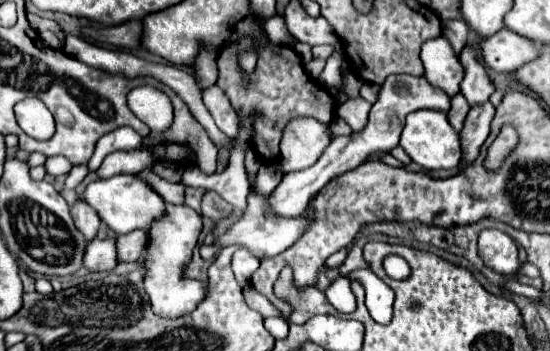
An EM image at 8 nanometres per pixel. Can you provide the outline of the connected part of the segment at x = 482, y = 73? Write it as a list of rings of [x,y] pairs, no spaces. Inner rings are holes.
[[[469,46],[463,48],[459,60],[461,60],[463,70],[465,70],[465,76],[461,80],[461,94],[465,96],[469,106],[487,102],[495,88],[487,76],[485,66],[475,60],[475,52]]]

